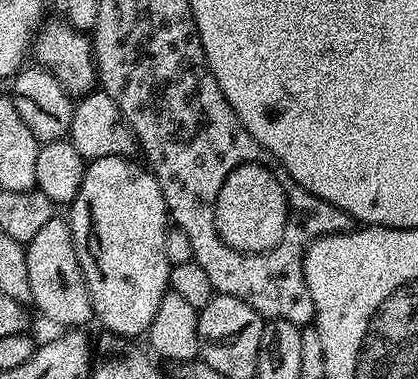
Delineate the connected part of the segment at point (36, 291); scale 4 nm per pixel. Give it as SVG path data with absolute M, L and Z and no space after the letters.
M54 218L46 222L43 230L31 238L26 247L27 278L31 282L32 307L37 307L53 324L62 324L62 329L77 330L88 320L94 319L85 275L75 254L75 242L69 229L68 219Z

